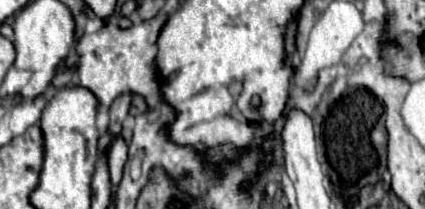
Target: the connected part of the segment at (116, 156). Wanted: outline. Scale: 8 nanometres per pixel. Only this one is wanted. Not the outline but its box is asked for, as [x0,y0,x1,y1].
[108,135,128,188]

